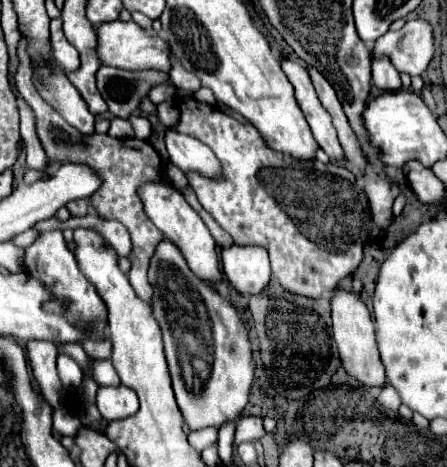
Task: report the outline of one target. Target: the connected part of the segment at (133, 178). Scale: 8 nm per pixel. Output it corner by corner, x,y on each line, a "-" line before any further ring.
20,38
16,54
20,60
18,70
16,70
16,86
18,86
18,92
22,94
22,98
28,102
28,106
36,114
36,134
40,138
44,152
48,154
50,160
54,160
58,164
86,164
100,176
102,184
90,196
90,204
98,212
100,218
116,220
128,228
130,238
132,238
132,252
128,254
128,260
132,266
128,272
128,280
130,280
132,288
136,290
136,294
144,302
150,302
152,286
148,284
148,278
146,278
148,258
152,258
152,250
156,248
156,242
160,242
164,236
150,222
150,218
144,214
142,202
140,202
136,190
142,182
162,180
162,174
164,174
162,158
158,156
158,152
154,150
154,146
148,140
138,140
138,138
120,140
120,138
112,138
108,134
98,134
98,132
82,134
80,130
76,130
74,126
64,122
64,118
60,118
60,114
56,114
56,110
52,110
52,106
46,106
46,102
40,98
40,94
32,86
32,80
30,80
32,78
32,64
30,64
30,54
28,54
28,38

